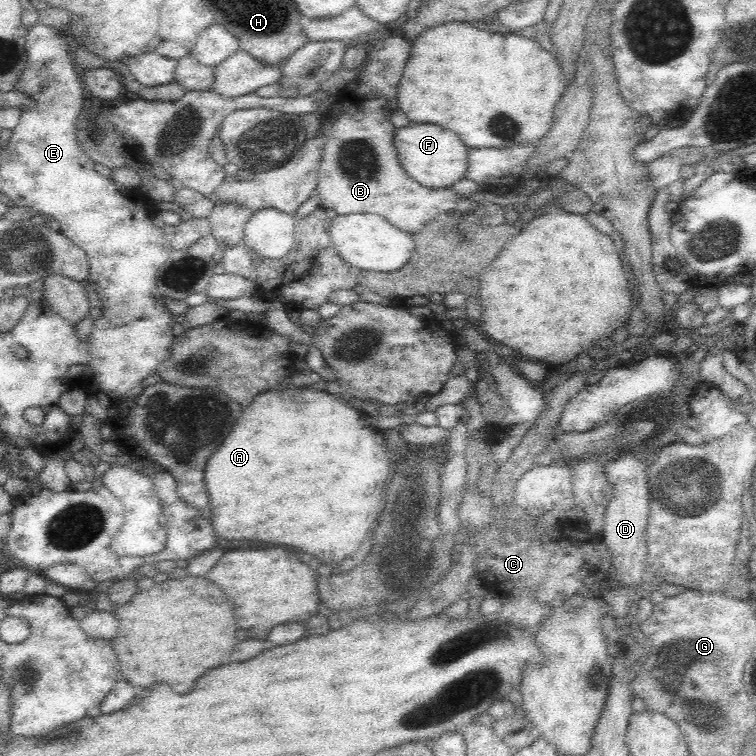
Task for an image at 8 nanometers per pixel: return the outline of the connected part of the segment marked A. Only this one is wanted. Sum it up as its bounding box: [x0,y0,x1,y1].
[204,388,390,564]

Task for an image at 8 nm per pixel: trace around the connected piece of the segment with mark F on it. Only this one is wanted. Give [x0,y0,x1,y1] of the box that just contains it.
[393,124,469,189]

